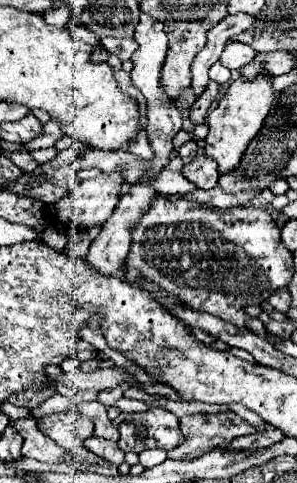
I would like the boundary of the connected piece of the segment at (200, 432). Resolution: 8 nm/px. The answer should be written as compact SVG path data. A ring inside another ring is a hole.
M233 412L185 416L181 418L179 428L183 436L187 436L187 440L167 452L167 458L171 460L193 460L209 450L225 448L237 436L257 432L255 426L251 426Z

